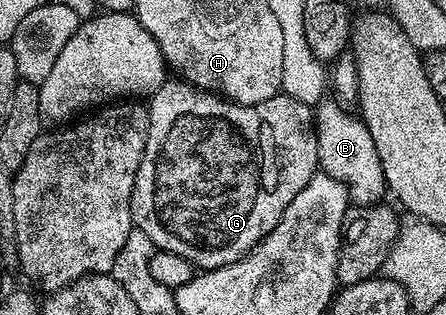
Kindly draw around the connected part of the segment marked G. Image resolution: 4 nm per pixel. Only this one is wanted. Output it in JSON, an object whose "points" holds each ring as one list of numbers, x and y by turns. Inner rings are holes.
{"points":[[183,79,165,80,164,86,152,94,147,102,148,106,148,134,146,135,146,151,142,155,142,163,138,167,138,175,134,179,132,192,132,224,135,228,146,231,150,235,156,249,165,249,174,255,182,255,197,270,217,269,223,265,234,263,252,251,271,229,282,219,286,207,290,207,290,199,310,183,310,179,318,172,318,139,316,138,316,123,311,108,298,99,290,99,277,95,266,99,266,103,257,105,236,105,223,96,198,89,189,85]]}

